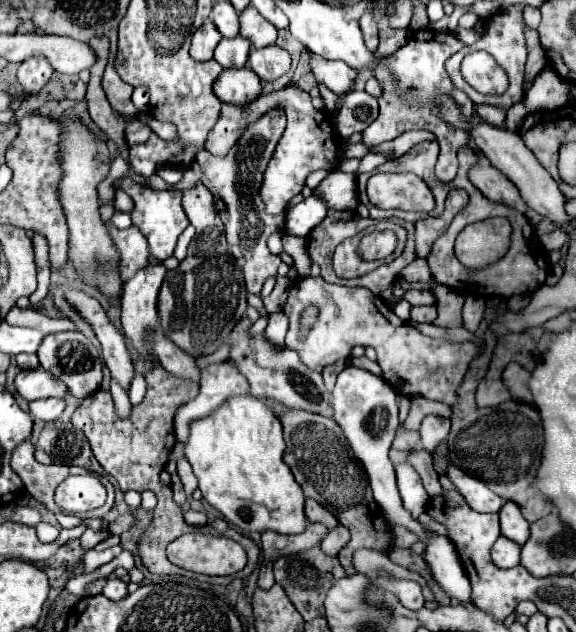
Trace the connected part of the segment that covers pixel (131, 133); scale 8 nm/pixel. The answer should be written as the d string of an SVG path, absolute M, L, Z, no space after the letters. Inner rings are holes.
M132 121L128 123L126 127L126 141L128 145L136 145L136 143L144 143L150 135L150 127L146 123L140 123L140 121Z

